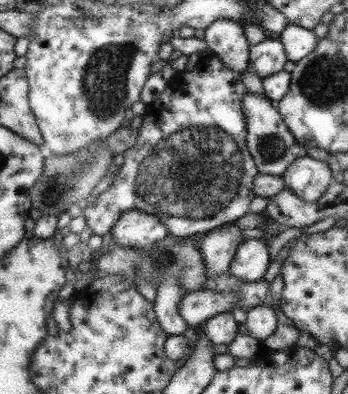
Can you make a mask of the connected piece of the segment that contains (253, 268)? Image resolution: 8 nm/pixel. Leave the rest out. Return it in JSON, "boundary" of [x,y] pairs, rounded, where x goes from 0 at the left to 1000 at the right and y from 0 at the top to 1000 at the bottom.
{"boundary":[[[736,604],[690,614],[661,660],[658,695],[707,718],[753,711],[779,668],[764,632],[767,624]]]}

